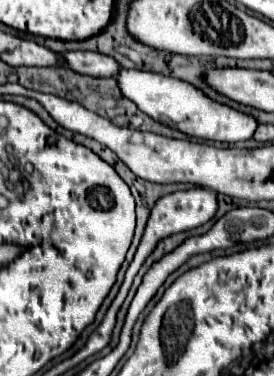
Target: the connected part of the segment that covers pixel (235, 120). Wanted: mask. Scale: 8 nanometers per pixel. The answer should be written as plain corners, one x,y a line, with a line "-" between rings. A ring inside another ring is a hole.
120,70
116,80
118,80
120,92
128,100
132,100
152,120
162,122
168,128
180,130
180,132
200,138
200,140
244,142
244,140
252,138
252,134
258,126
252,116
210,100
200,90
196,90
192,84
182,82
178,78
168,78
168,76
162,76
156,72
146,72
146,70

